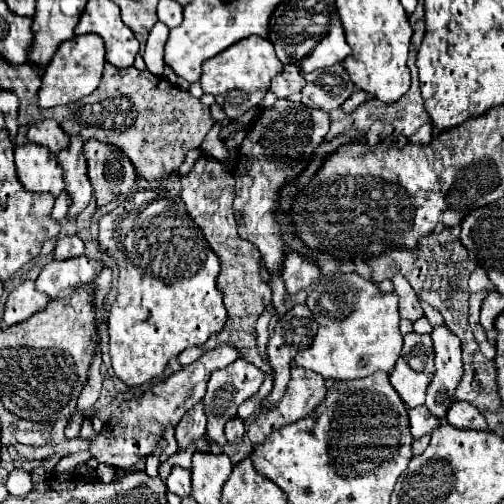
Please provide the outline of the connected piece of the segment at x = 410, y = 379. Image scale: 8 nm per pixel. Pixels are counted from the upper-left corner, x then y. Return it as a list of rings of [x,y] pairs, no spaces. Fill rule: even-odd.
[[[407,334],[401,360],[391,372],[391,386],[397,390],[407,408],[425,402],[425,390],[433,380],[433,342],[429,336]]]

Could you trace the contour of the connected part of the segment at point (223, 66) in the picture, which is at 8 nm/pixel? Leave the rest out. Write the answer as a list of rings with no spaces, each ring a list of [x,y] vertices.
[[[249,36],[235,42],[233,46],[229,46],[227,50],[223,50],[221,54],[217,54],[215,58],[203,64],[201,88],[203,92],[213,94],[217,104],[223,108],[223,112],[231,120],[235,120],[247,110],[255,108],[265,98],[271,78],[277,76],[281,70],[283,70],[283,62],[275,56],[273,44],[267,38]]]

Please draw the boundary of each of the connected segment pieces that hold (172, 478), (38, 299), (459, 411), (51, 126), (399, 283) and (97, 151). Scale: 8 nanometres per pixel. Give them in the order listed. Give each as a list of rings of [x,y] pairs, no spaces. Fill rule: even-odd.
[[[175,466],[167,478],[167,490],[177,494],[179,498],[185,498],[191,494],[191,472],[187,468]]]
[[[25,280],[23,284],[19,284],[7,298],[5,302],[5,314],[3,314],[3,322],[7,326],[19,324],[27,318],[31,318],[33,314],[41,312],[45,306],[49,304],[49,298],[41,292],[35,290],[35,282],[33,280]]]
[[[453,402],[453,406],[447,412],[447,422],[455,428],[471,428],[471,430],[487,430],[487,422],[481,416],[481,412],[471,406],[469,402]]]
[[[43,120],[39,124],[29,126],[27,138],[31,142],[37,142],[41,146],[47,146],[53,154],[59,154],[69,146],[69,136],[61,130],[61,126],[55,120]]]
[[[395,276],[393,284],[395,284],[395,294],[399,296],[399,316],[403,320],[417,322],[423,316],[423,308],[421,308],[417,294],[411,288],[411,284],[403,276]]]
[[[89,140],[85,142],[85,160],[87,174],[97,198],[97,208],[109,204],[121,194],[127,196],[129,192],[133,192],[137,174],[129,158],[125,158],[125,154],[117,150],[117,146]]]

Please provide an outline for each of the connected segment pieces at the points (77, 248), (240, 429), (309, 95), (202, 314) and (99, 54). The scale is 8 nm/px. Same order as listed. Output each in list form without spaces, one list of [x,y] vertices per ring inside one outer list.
[[[65,236],[57,242],[55,248],[55,260],[69,260],[69,258],[77,258],[83,256],[83,240],[79,236]]]
[[[233,418],[231,422],[225,424],[225,434],[227,434],[227,442],[229,444],[239,444],[243,440],[245,434],[245,424],[241,418]]]
[[[341,64],[305,74],[305,80],[307,84],[301,90],[301,104],[307,108],[319,108],[323,112],[339,108],[353,94],[355,88]]]
[[[165,188],[137,190],[131,198],[99,220],[97,240],[101,252],[111,256],[119,268],[119,294],[111,304],[107,326],[111,338],[111,364],[117,378],[127,386],[141,386],[161,378],[171,358],[177,358],[189,346],[203,344],[227,322],[223,294],[215,284],[219,274],[219,258],[209,248],[201,228],[187,214],[187,208],[179,196],[169,196]]]
[[[97,34],[75,36],[73,40],[63,42],[41,76],[41,88],[37,92],[39,108],[45,110],[59,104],[71,104],[75,100],[81,100],[83,96],[89,96],[101,82],[103,66],[105,66],[105,48]]]

